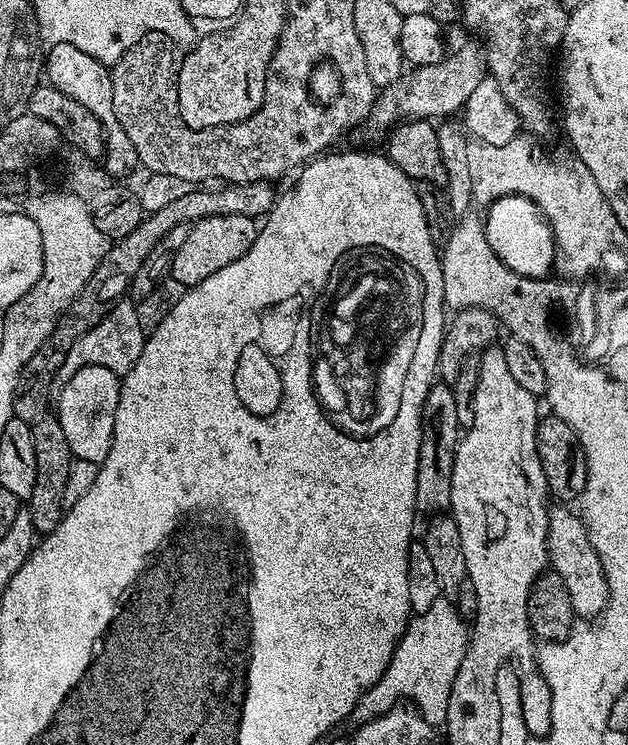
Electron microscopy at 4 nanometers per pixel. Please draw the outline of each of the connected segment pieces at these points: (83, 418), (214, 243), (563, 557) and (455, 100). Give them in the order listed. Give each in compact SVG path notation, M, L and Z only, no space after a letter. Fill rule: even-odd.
M82 366L70 382L59 385L60 397L54 400L54 415L66 433L73 457L102 465L114 442L114 414L118 410L121 377L106 366Z
M222 214L221 216L207 216L191 225L186 234L186 242L178 249L172 259L170 276L191 286L210 278L210 274L218 274L222 266L230 266L230 262L238 262L250 246L254 246L254 238L258 231L258 224L251 216L242 214Z
M552 506L548 510L548 562L551 571L562 578L570 590L570 602L577 617L596 618L608 607L608 583L602 562L590 542L583 520L568 506ZM560 507L560 508L556 508Z
M479 43L464 44L457 52L449 51L444 59L433 64L417 64L411 70L405 70L390 86L379 89L376 103L372 105L367 127L377 128L381 134L387 133L406 120L439 121L452 118L464 107L466 98L486 79L486 61L484 49Z

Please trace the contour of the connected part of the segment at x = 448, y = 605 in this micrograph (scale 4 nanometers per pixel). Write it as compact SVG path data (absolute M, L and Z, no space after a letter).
M441 598L430 606L430 610L413 615L408 621L408 629L396 643L390 666L382 678L356 704L354 713L357 721L372 720L397 707L405 696L407 703L426 718L426 722L437 726L443 725L446 710L450 702L450 686L462 658L468 653L470 628L456 610L451 599Z

